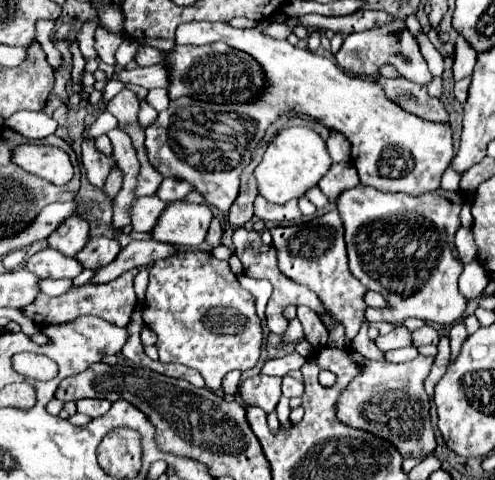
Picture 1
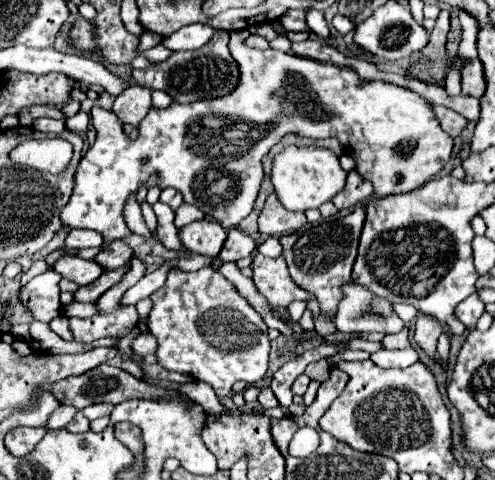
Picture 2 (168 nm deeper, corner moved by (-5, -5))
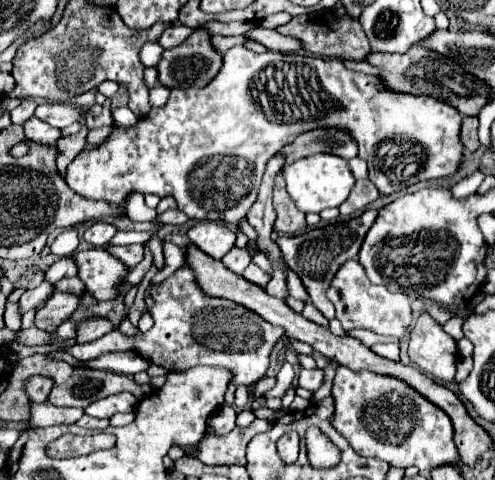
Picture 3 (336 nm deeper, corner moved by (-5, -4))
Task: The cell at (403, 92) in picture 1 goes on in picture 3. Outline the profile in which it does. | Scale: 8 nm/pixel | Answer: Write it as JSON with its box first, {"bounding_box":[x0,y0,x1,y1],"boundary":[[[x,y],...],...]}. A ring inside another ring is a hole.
{"bounding_box":[461,117,479,153],"boundary":[[[465,117],[463,127],[461,127],[461,141],[467,151],[475,153],[479,149],[479,137],[477,137],[477,127],[479,119],[477,117]]]}

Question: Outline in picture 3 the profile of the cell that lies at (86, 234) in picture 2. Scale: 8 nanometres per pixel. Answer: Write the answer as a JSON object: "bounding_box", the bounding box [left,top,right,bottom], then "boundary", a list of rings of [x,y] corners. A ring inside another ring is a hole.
{"bounding_box":[85,223,117,247],"boundary":[[[93,223],[91,227],[87,227],[85,231],[85,241],[87,243],[93,243],[97,247],[103,247],[103,245],[109,245],[109,241],[113,239],[113,235],[117,233],[117,227],[111,225],[111,223]]]}

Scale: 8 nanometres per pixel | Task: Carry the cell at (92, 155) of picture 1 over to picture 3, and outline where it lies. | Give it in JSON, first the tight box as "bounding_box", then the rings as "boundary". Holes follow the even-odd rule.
{"bounding_box":[77,317,113,343],"boundary":[[[91,317],[89,321],[77,325],[77,343],[89,343],[89,341],[95,341],[95,339],[99,339],[101,335],[109,333],[111,329],[113,329],[111,321]]]}

